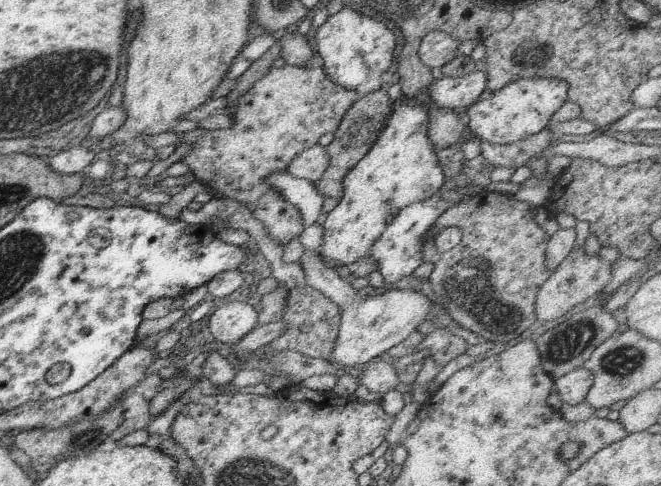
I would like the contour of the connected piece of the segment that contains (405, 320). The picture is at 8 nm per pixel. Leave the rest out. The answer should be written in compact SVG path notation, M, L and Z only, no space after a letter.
M306 248L298 260L304 271L305 282L308 286L322 292L324 296L339 307L341 311L339 318L339 330L334 351L329 361L334 365L344 367L346 370L351 368L362 368L376 360L380 354L387 352L393 346L407 339L412 332L428 329L426 314L434 308L434 300L418 294L415 290L390 290L384 294L376 296L363 296L351 286L350 283L342 280L334 269L329 269L324 262L318 262L314 254L320 248L310 250Z

